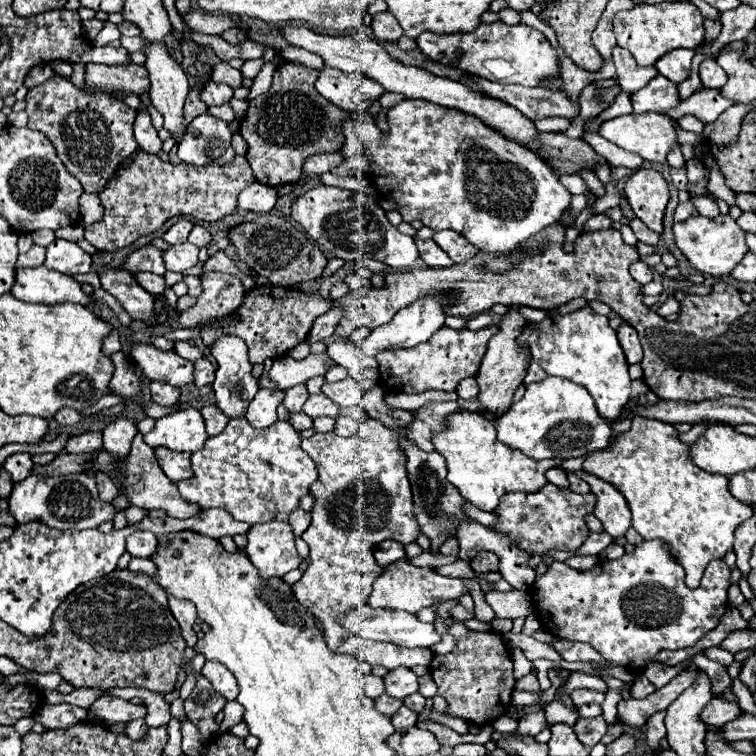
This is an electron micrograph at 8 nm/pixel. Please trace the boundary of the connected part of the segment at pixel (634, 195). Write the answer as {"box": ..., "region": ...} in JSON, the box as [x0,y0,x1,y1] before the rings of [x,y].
{"box":[624,169,670,233],"region":[[[638,169],[632,177],[628,177],[624,193],[636,217],[642,219],[652,231],[662,233],[664,211],[670,199],[668,183],[664,177],[654,169]]]}

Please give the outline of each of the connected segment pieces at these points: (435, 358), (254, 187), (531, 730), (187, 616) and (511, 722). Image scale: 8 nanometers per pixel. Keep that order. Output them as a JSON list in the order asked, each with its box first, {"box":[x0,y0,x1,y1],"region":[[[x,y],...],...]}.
[{"box":[378,325,498,393],"region":[[[496,325],[468,331],[468,329],[438,329],[428,343],[416,345],[412,349],[394,349],[380,353],[378,365],[380,365],[380,383],[386,385],[390,391],[398,393],[420,393],[428,389],[442,389],[442,391],[456,391],[458,383],[466,377],[476,377],[482,357],[486,353],[486,345],[492,335],[498,333]]]},{"box":[238,181,278,213],"region":[[[258,181],[246,187],[240,197],[238,197],[238,207],[244,211],[254,211],[254,213],[268,213],[278,199],[278,191],[266,185],[260,185]]]},{"box":[518,711,548,735],"region":[[[532,711],[528,715],[524,715],[524,725],[520,723],[518,727],[518,733],[524,733],[524,735],[538,735],[544,727],[548,727],[546,723],[546,717],[542,711]]]},{"box":[168,597,198,647],"region":[[[168,597],[170,601],[170,611],[172,615],[176,617],[178,625],[180,625],[180,633],[182,633],[182,639],[186,641],[188,647],[194,647],[198,637],[192,629],[192,625],[196,623],[196,607],[190,603],[190,601],[180,601],[176,597]]]},{"box":[492,715,518,733],"region":[[[504,715],[504,717],[498,717],[494,723],[492,723],[492,729],[498,731],[498,733],[514,733],[514,729],[518,727],[518,721]]]}]

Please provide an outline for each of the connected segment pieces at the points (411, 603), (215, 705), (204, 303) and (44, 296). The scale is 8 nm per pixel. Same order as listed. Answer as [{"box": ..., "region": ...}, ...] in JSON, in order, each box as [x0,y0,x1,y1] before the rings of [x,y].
[{"box":[370,559,470,613],"region":[[[404,559],[388,565],[384,573],[376,579],[374,591],[370,595],[370,607],[374,609],[402,609],[408,613],[418,613],[424,607],[430,607],[432,601],[446,601],[446,599],[458,599],[460,595],[470,593],[470,589],[460,581],[452,577],[442,577],[434,569],[428,567],[414,567],[406,563]]]},{"box":[184,677,226,739],"region":[[[198,677],[194,691],[184,701],[184,711],[186,711],[186,717],[198,727],[198,731],[206,739],[212,739],[212,735],[220,733],[218,731],[220,727],[214,721],[214,717],[216,717],[218,711],[222,711],[224,705],[226,705],[226,699],[220,697],[220,693],[216,693],[212,689],[208,679],[206,677]]]},{"box":[180,273,244,327],"region":[[[206,273],[202,277],[202,287],[204,291],[198,297],[198,303],[180,313],[180,323],[186,327],[196,327],[208,317],[226,317],[234,313],[244,297],[242,281],[228,273]]]},{"box":[12,267,90,305],"region":[[[16,267],[16,281],[12,285],[12,295],[28,303],[80,303],[88,305],[90,297],[80,289],[70,275],[40,267]]]}]

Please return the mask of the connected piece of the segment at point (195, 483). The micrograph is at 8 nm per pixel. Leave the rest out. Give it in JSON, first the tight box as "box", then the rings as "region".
{"box":[178,419,318,525],"region":[[[230,419],[230,423],[220,435],[210,437],[198,453],[192,453],[192,471],[192,479],[178,483],[178,489],[186,501],[198,503],[204,509],[226,509],[234,519],[246,521],[248,525],[266,523],[274,519],[286,521],[288,515],[298,509],[298,499],[306,495],[308,487],[318,479],[314,461],[300,449],[298,431],[286,421],[276,421],[268,429],[254,429],[246,419]]]}

